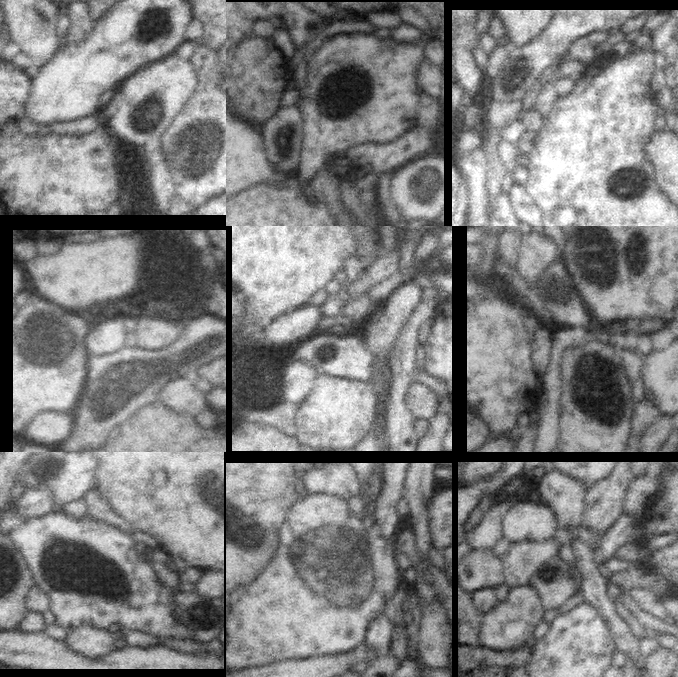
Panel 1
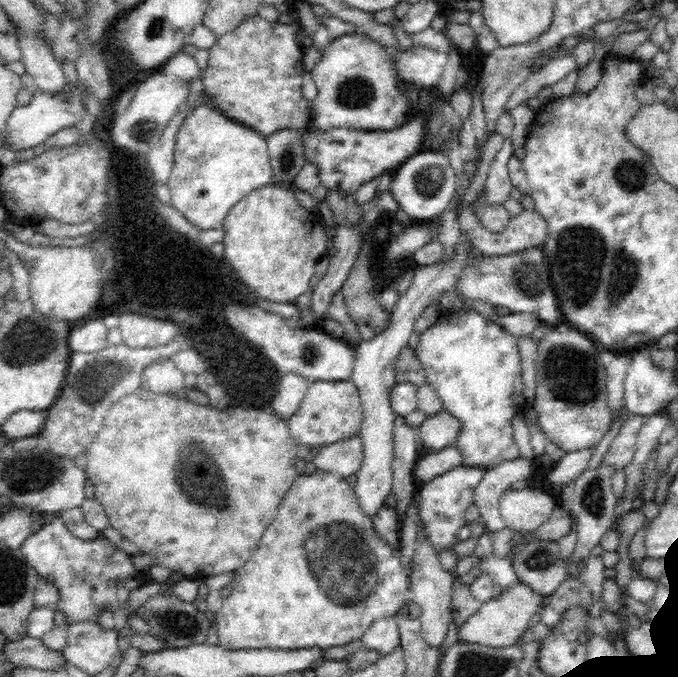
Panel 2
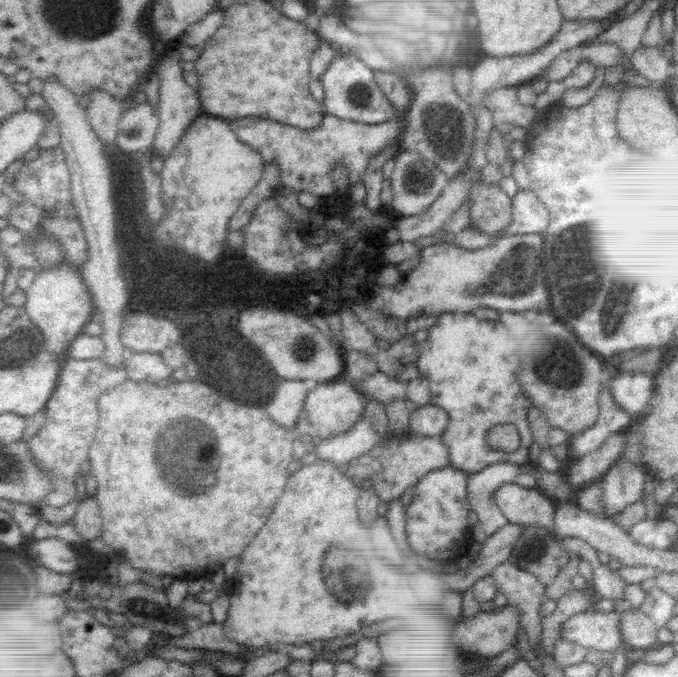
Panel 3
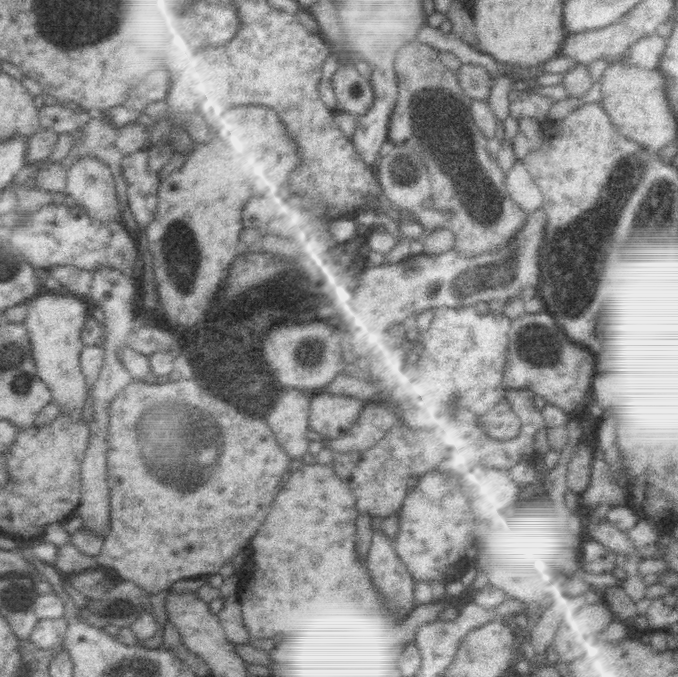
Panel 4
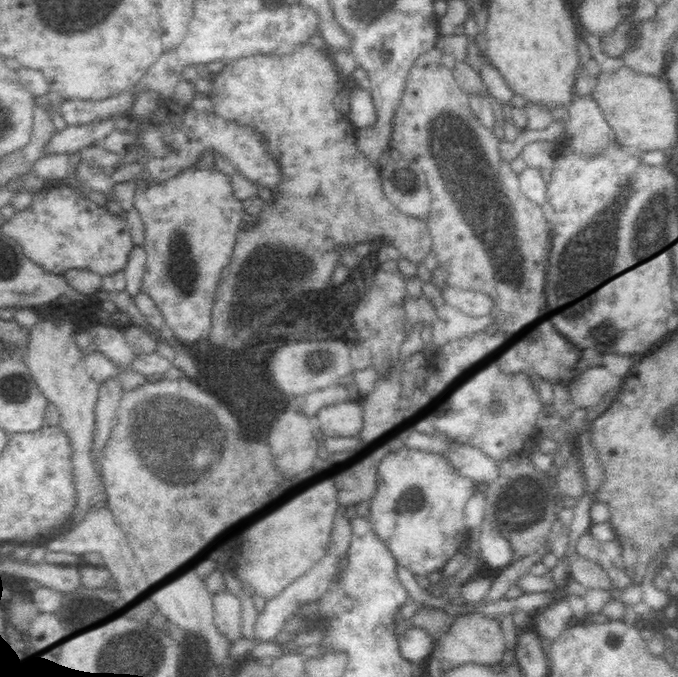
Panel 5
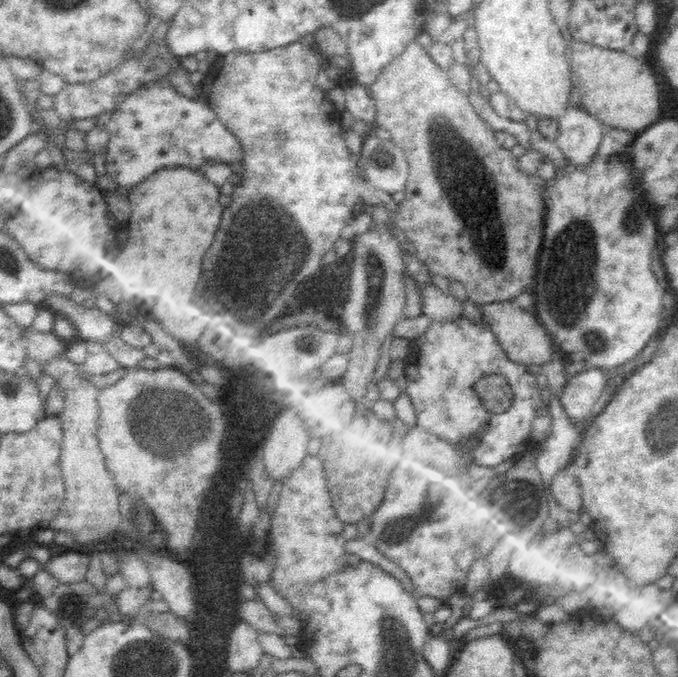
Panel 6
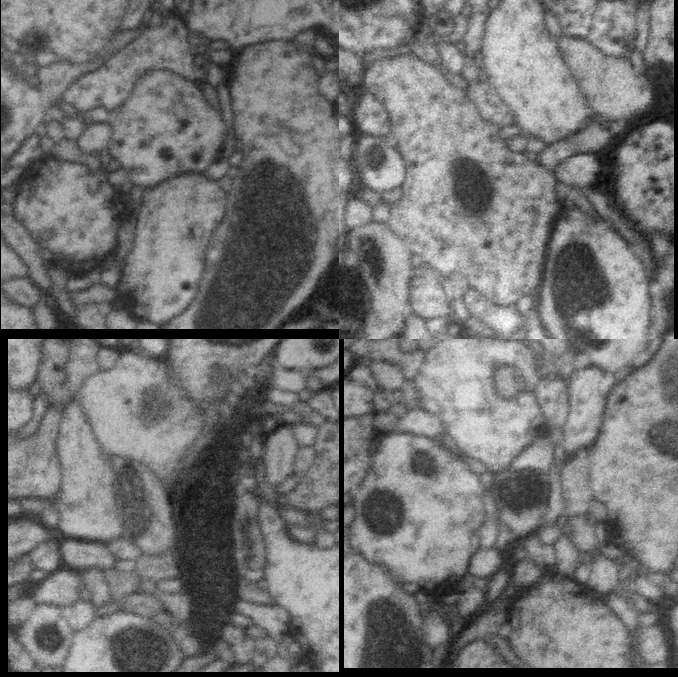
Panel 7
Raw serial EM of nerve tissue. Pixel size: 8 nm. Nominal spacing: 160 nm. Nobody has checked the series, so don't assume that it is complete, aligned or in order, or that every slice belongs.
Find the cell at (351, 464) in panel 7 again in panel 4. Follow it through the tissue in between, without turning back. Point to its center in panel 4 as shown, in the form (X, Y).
(380, 477)

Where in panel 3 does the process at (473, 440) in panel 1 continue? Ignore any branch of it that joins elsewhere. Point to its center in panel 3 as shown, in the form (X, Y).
(430, 420)

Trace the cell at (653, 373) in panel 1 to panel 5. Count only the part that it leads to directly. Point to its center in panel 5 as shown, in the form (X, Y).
(588, 388)

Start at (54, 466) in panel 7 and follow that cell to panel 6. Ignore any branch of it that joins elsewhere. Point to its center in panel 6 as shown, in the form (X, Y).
(23, 488)

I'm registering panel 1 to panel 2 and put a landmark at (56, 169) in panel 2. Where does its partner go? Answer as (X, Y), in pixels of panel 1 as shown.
(55, 158)

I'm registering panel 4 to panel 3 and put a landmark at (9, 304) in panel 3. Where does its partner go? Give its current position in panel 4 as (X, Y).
(13, 310)

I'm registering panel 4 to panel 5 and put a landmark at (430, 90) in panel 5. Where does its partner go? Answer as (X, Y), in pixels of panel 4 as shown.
(422, 77)

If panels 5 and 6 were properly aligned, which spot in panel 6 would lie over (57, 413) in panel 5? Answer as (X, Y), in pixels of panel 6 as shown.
(58, 407)

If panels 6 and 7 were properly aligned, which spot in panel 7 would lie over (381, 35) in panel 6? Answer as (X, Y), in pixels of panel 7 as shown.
(384, 40)

